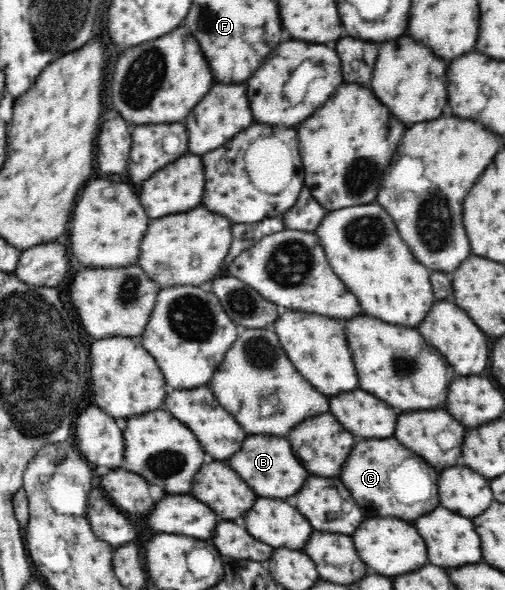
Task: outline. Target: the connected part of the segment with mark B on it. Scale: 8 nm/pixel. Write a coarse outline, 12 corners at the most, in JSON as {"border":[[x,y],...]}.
{"border":[[249,436],[231,468],[259,496],[285,500],[309,476],[289,440]]}

